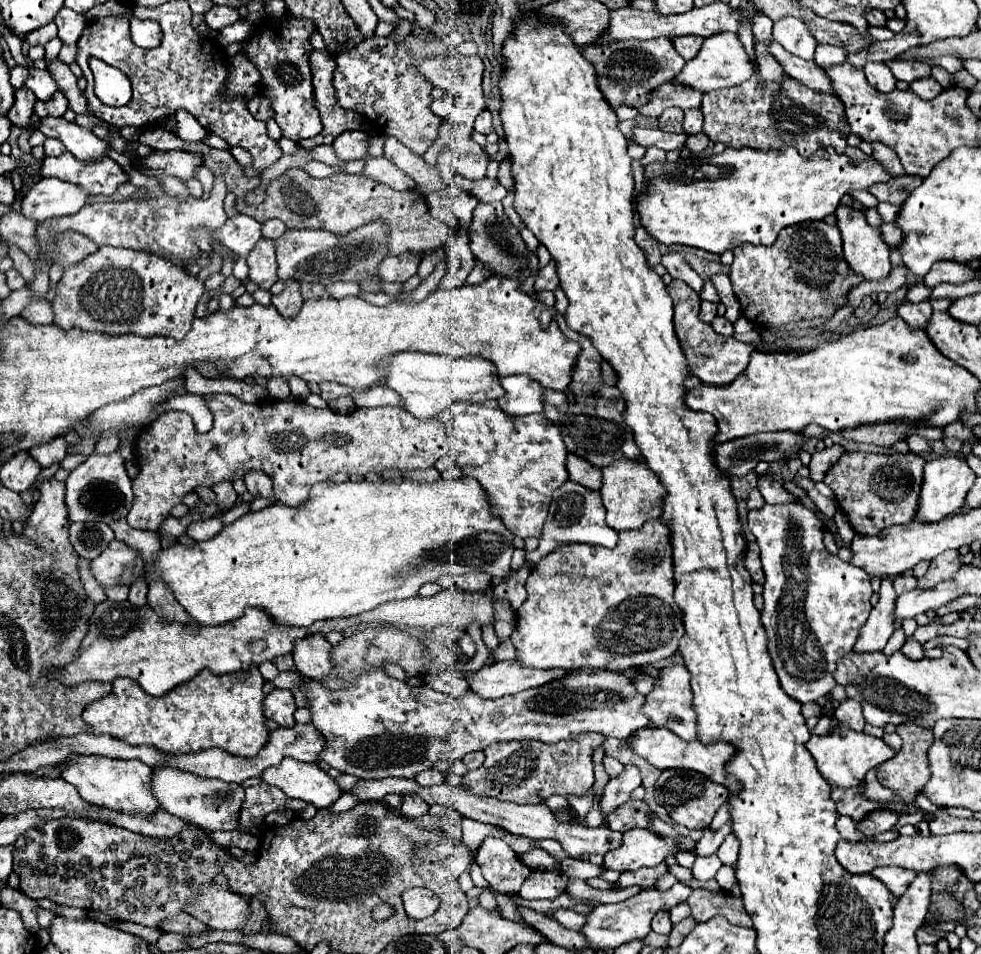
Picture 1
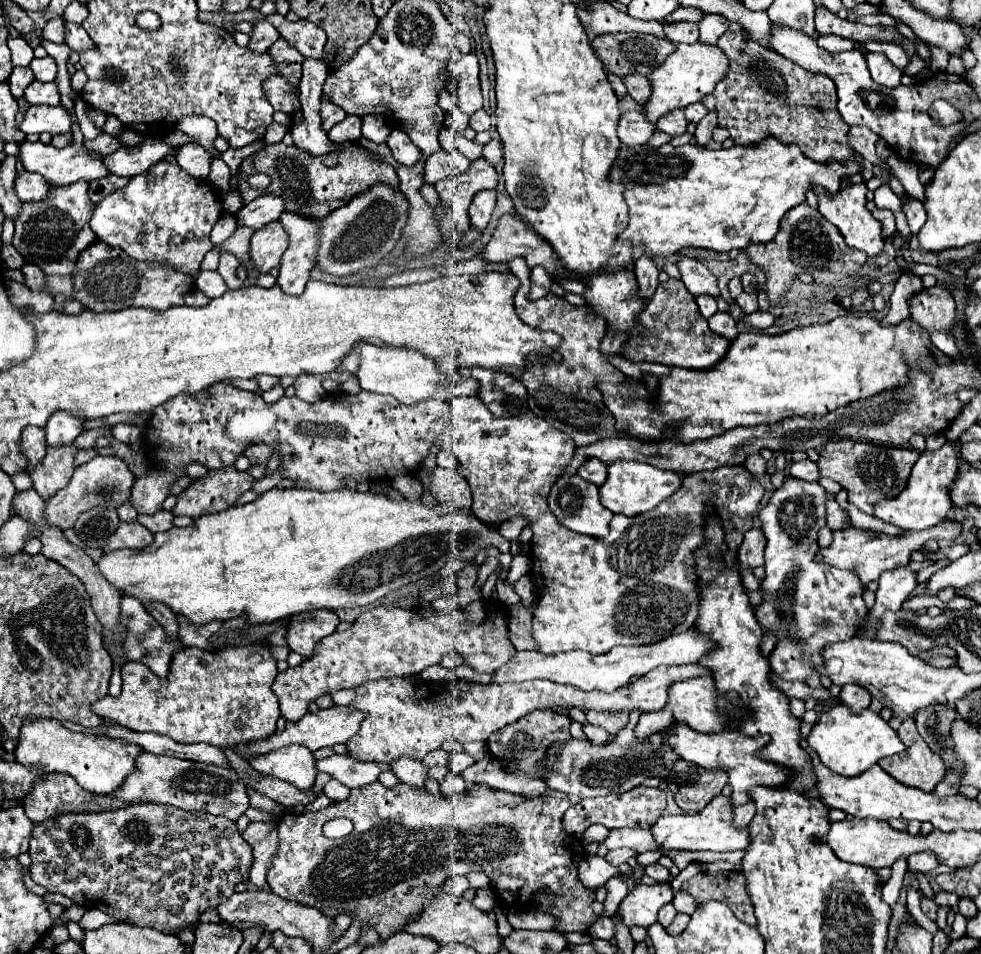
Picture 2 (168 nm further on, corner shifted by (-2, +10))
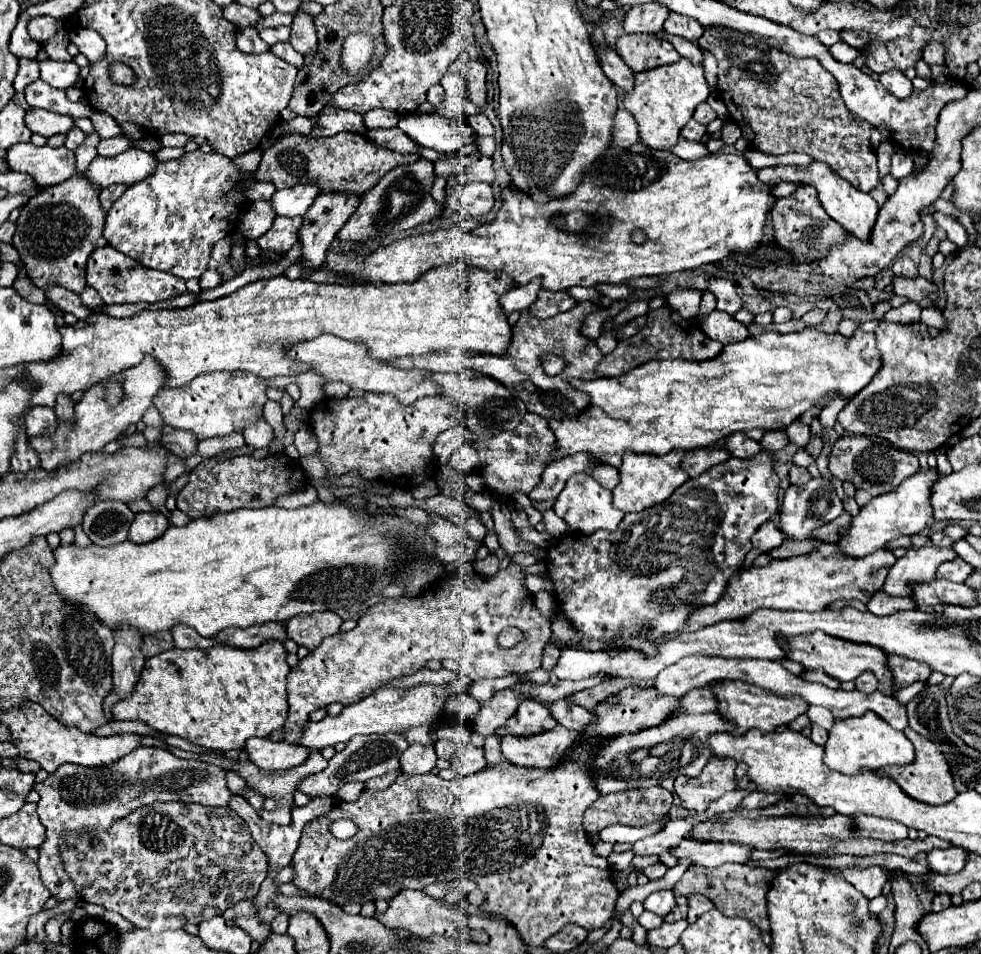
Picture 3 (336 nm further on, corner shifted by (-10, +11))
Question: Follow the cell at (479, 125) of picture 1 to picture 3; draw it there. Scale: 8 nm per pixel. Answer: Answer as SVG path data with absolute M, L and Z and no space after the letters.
M476 114L476 116L470 116L468 118L468 124L472 126L472 130L478 134L478 136L492 136L494 134L494 126L492 122L486 118L486 114Z

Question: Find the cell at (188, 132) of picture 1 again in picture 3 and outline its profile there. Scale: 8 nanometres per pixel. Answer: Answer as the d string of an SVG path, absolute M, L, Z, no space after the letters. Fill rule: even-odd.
M200 150L186 152L176 160L158 164L152 176L126 188L126 194L122 194L106 214L104 238L112 248L128 254L142 266L170 272L182 280L200 278L200 274L208 270L208 260L214 244L224 236L228 236L228 232L234 228L240 208L246 202L244 190L252 182L256 182L254 172L252 174L240 172L230 158L218 152L210 154L204 154ZM238 184L240 184L240 198L234 194L234 188L238 188Z

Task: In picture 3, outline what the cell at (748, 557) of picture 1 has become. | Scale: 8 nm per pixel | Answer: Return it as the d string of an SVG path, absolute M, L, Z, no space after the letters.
M764 522L764 526L760 526L760 530L756 530L756 534L752 536L752 546L758 548L760 552L770 552L778 548L782 540L784 540L782 530L774 522Z

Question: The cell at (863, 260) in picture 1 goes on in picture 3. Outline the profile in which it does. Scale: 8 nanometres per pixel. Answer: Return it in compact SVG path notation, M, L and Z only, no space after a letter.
M814 160L808 166L774 166L774 168L760 168L758 170L758 178L760 182L764 182L766 186L776 186L780 182L808 182L818 190L818 200L822 204L822 208L826 210L826 214L836 220L844 230L852 232L856 238L860 240L868 240L870 232L872 232L872 224L876 222L876 214L878 214L878 204L876 200L866 194L860 192L858 188L852 188L850 182L846 182L844 178L840 178L834 170L830 170L828 164Z

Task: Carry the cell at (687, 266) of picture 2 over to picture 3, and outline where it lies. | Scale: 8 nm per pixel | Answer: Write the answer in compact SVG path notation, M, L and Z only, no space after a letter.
M710 278L708 290L716 296L716 308L734 316L742 308L742 300L736 294L736 286L724 278Z

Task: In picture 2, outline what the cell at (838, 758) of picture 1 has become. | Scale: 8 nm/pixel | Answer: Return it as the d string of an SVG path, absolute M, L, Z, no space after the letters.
M840 703L830 705L826 711L820 713L820 719L814 725L814 729L810 731L806 741L818 753L820 761L828 769L832 769L834 773L844 775L844 777L860 775L868 767L878 763L878 759L904 751L904 743L900 741L898 733L880 715L872 713L870 709L856 715Z

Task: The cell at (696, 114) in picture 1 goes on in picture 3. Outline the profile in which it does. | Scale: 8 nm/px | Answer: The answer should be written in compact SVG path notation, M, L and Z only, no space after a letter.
M706 102L700 104L700 106L696 108L696 112L694 112L694 120L700 122L700 124L710 124L714 118L716 118L716 112L714 112Z

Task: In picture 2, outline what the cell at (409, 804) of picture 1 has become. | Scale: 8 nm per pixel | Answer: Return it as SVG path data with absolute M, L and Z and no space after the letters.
M396 759L396 763L392 763L392 771L394 775L416 789L424 789L426 787L426 767L422 761L414 761L414 759Z

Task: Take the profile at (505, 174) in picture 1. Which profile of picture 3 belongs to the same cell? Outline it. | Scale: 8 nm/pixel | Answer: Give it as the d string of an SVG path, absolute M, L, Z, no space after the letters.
M488 136L488 138L476 138L476 146L478 146L478 152L482 152L484 156L492 156L494 154L494 136Z

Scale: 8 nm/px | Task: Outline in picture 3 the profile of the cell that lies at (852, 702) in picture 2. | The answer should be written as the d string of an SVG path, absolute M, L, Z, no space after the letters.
M872 672L860 674L854 682L856 682L856 690L866 692L866 694L872 694L872 692L878 688L878 680L876 680L876 676L874 676Z

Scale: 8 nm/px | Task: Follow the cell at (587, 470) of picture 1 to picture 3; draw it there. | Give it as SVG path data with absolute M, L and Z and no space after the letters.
M594 466L592 478L594 478L600 486L604 486L604 488L608 488L608 490L614 490L614 486L618 484L618 470L612 468L612 466Z

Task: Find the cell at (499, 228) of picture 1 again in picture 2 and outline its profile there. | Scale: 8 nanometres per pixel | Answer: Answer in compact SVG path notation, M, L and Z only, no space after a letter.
M480 191L480 195L476 195L476 199L472 199L470 225L476 231L484 231L486 225L490 223L494 207L496 207L496 191Z

